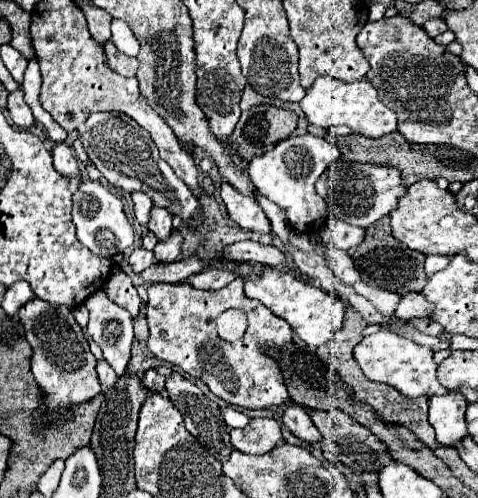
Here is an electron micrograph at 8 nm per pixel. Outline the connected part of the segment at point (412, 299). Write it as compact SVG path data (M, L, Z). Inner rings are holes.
M408 293L400 299L396 307L396 317L400 319L414 319L414 317L428 317L432 311L432 305L424 301L422 293Z

